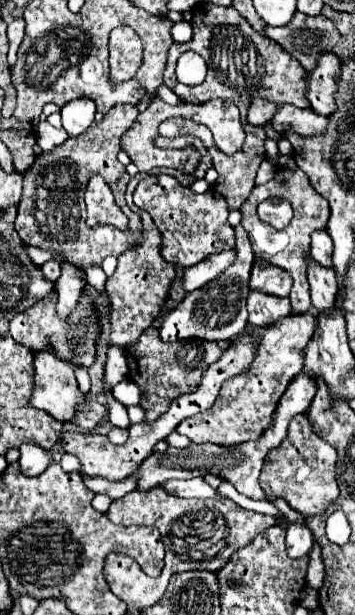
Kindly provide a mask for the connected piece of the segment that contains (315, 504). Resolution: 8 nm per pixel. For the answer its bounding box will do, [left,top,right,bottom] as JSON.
[259,415,339,517]

